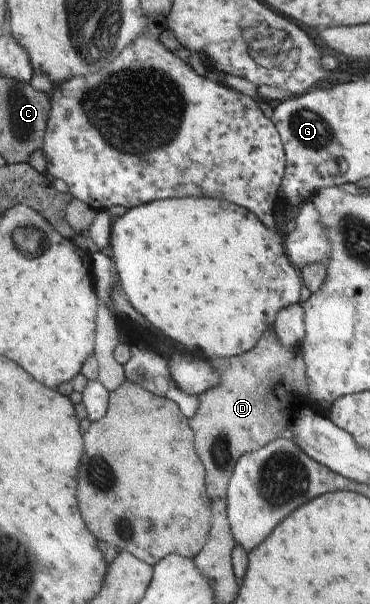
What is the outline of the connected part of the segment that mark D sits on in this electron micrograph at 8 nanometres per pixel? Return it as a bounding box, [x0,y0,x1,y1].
[190,328,311,501]

